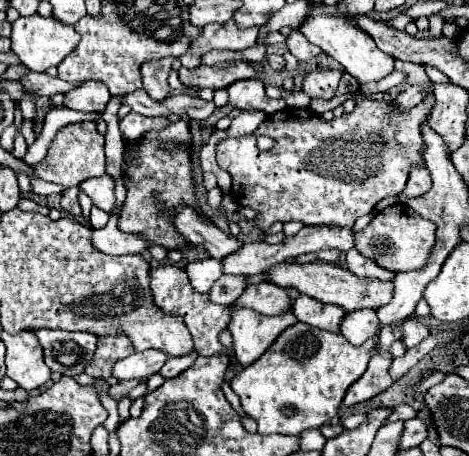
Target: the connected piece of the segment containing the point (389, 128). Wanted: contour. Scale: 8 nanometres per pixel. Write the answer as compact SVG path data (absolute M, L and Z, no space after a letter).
M429 96L411 110L395 114L395 104L363 100L351 114L329 122L309 108L285 108L269 114L257 130L257 134L275 140L271 150L257 150L257 134L227 138L217 146L217 164L233 178L233 200L257 212L255 224L261 232L273 222L289 220L305 226L339 224L351 228L381 198L401 194L413 166L425 166L421 126L433 106L435 96Z

